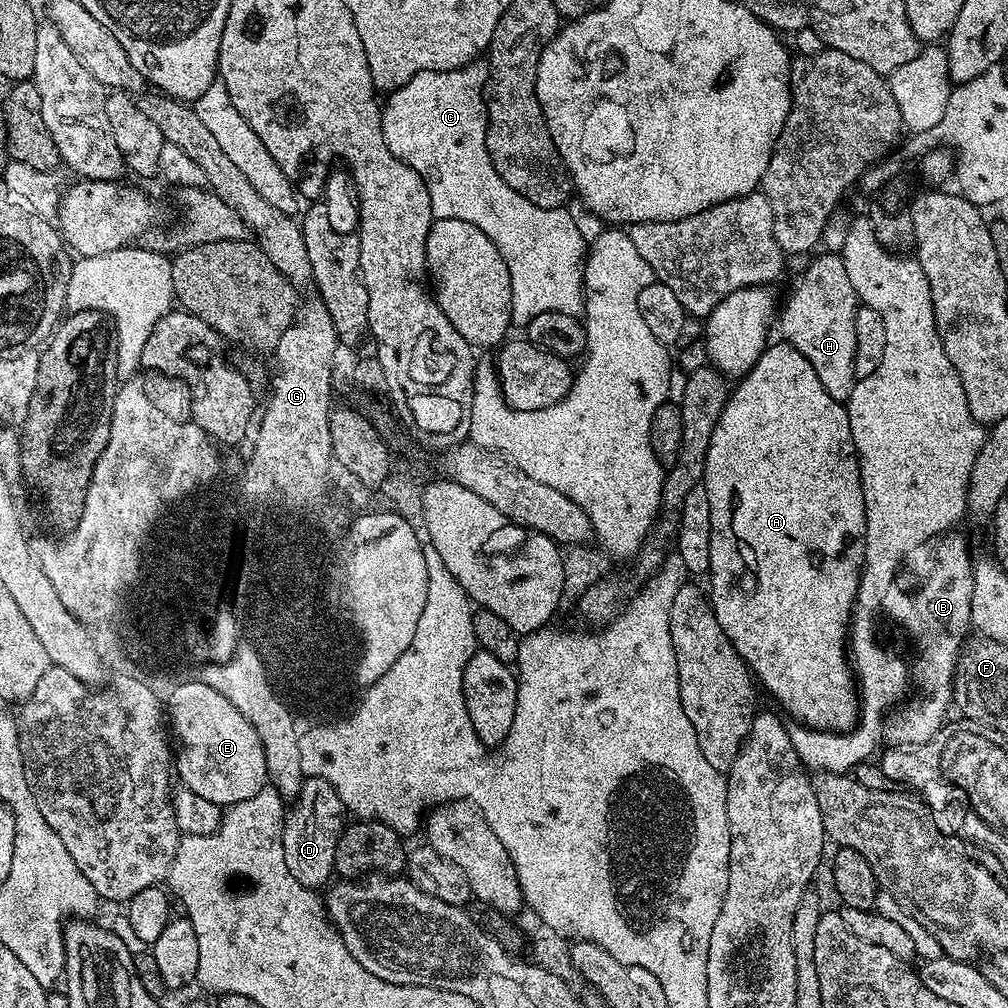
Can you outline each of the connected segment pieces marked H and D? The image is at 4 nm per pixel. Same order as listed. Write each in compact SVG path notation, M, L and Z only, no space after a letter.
M828 252L825 256L820 256L804 273L800 276L800 281L796 284L796 289L792 292L792 297L788 301L783 301L782 307L778 312L778 328L780 324L780 332L785 341L794 346L794 350L798 350L798 354L802 354L802 358L806 358L806 362L810 362L810 366L814 366L814 374L818 374L818 382L822 382L822 386L826 390L826 394L830 394L830 398L847 402L850 394L854 390L858 379L854 370L854 350L856 343L854 342L854 314L858 307L856 299L856 291L854 286L850 286L850 274L846 274L846 266L844 265L843 255Z
M307 777L282 821L282 846L286 854L286 867L290 874L294 874L294 878L298 878L298 882L302 882L302 886L320 890L320 887L323 889L333 879L336 866L334 854L340 833L346 827L344 816L346 817L346 809L342 798L338 798L338 790L334 790L334 786L326 782L326 778Z

